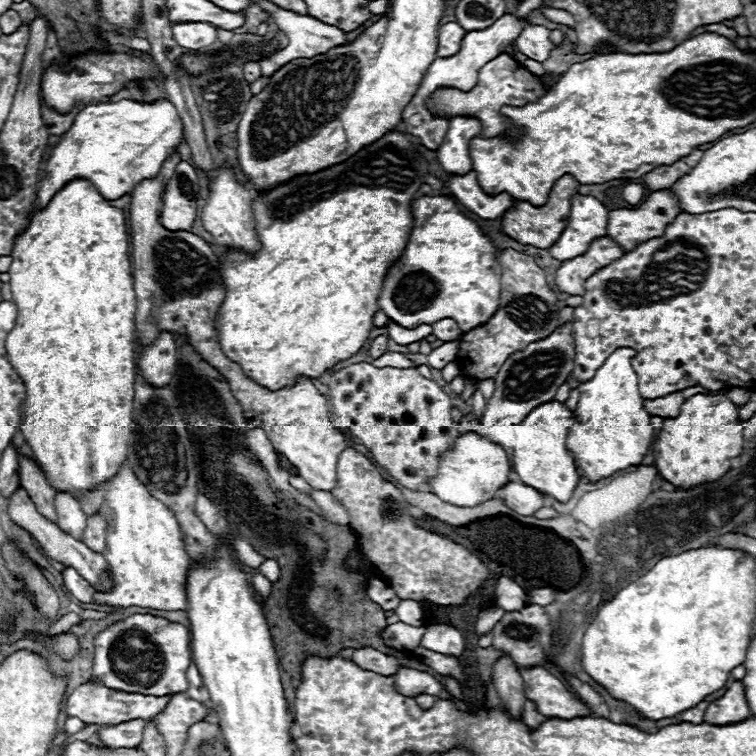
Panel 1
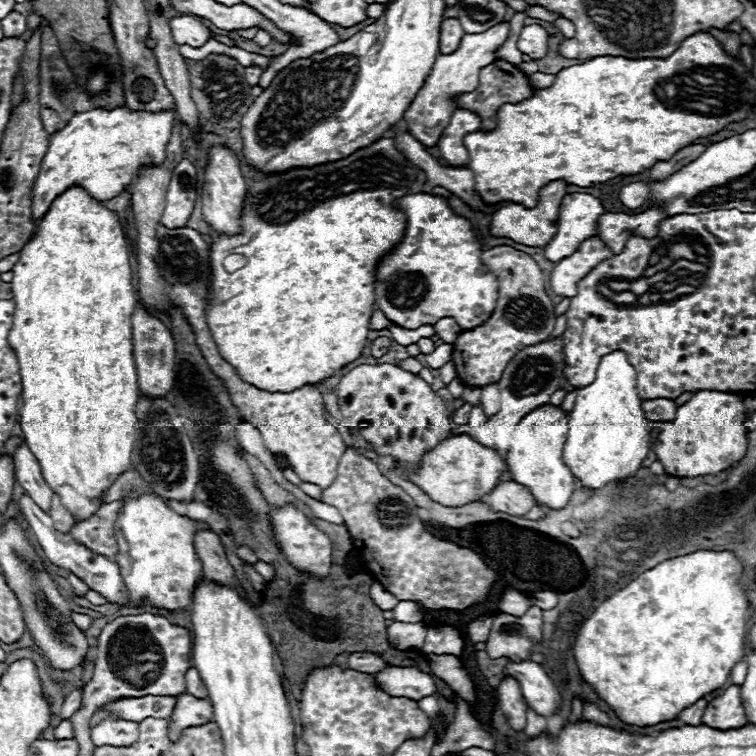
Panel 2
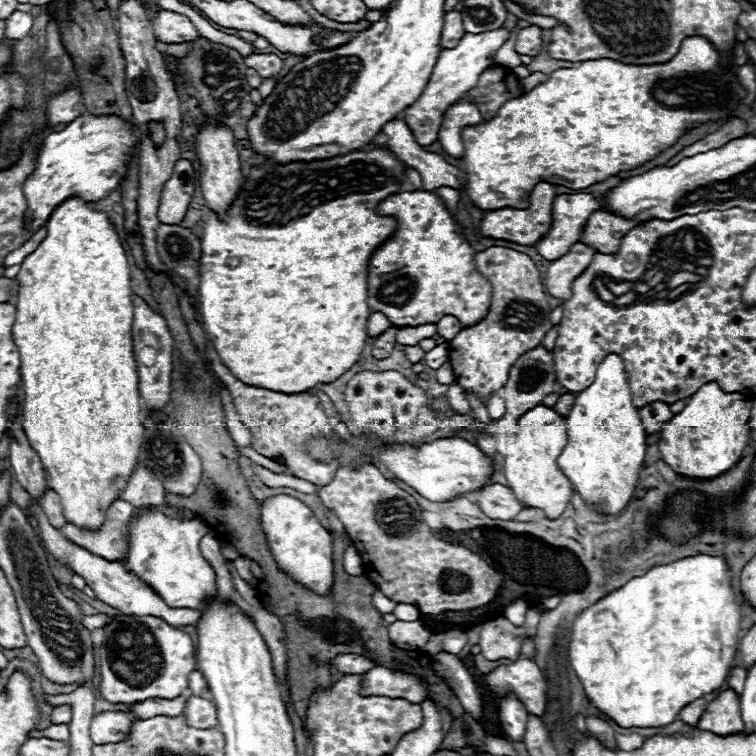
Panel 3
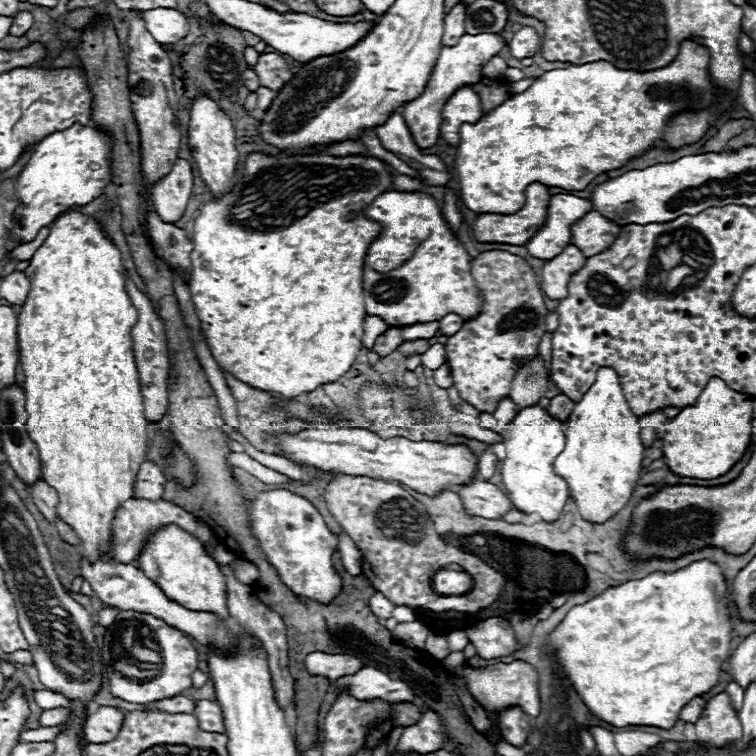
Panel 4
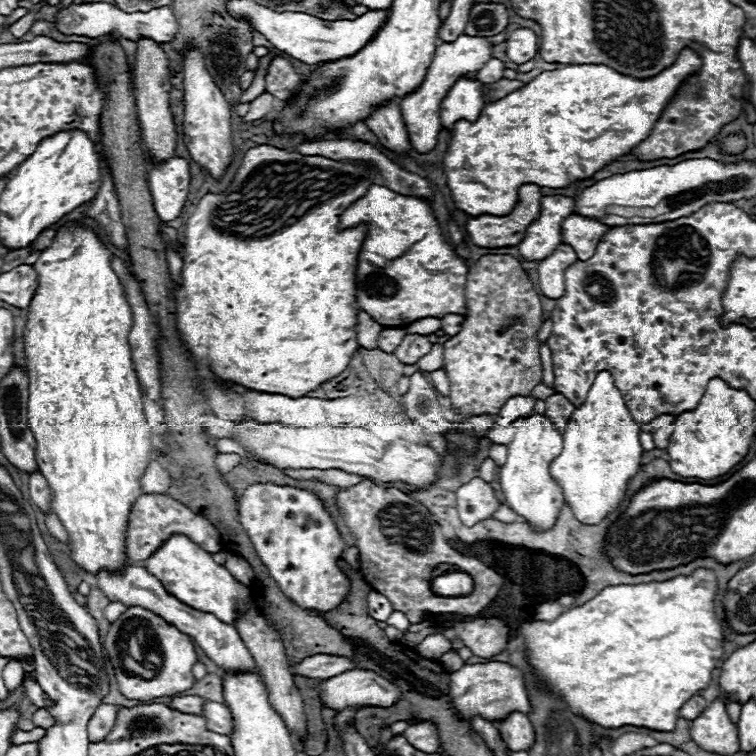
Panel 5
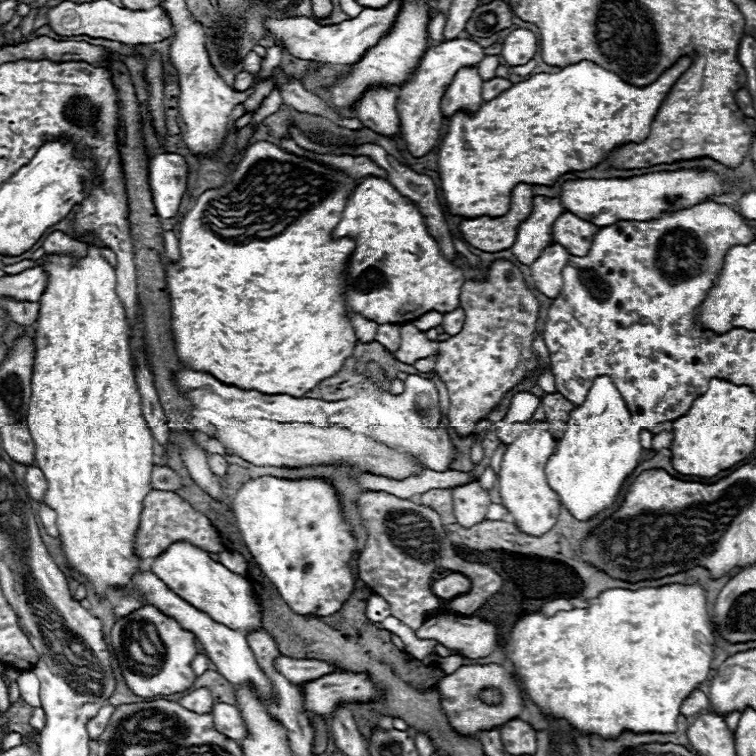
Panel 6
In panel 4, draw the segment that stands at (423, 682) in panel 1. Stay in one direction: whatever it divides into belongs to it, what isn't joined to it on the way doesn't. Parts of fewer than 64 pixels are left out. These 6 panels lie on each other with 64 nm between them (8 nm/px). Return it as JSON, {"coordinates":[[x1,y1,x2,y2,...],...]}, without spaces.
{"coordinates":[[362,668,354,674,336,680,336,692,348,690,356,700,384,700,384,702,410,702,414,698,408,684,402,680,390,680,376,668]]}

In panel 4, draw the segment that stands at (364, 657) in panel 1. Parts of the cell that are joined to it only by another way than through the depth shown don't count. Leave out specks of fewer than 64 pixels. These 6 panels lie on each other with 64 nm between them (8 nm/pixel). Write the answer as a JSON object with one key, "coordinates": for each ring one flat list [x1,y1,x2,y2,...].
{"coordinates":[[314,652,306,656,306,670,312,676,322,676,328,680,336,680,346,674,354,674,362,668,362,662,350,654,324,654]]}

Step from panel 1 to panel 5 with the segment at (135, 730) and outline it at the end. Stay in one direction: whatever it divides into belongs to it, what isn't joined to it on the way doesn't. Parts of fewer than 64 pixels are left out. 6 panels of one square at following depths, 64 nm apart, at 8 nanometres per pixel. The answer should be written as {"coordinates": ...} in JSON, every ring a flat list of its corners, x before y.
{"coordinates":[[100,704,96,708,94,716,88,722,88,738,90,738,90,742,102,742,106,738,106,734,114,726,116,712,118,712,118,706,112,706,112,704]]}

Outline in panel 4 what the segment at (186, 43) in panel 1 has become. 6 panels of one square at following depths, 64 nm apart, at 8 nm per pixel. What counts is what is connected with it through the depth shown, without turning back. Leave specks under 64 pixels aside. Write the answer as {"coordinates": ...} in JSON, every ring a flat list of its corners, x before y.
{"coordinates":[[154,8,142,12,142,20,152,38,160,44,176,44,188,32,186,18,174,8]]}

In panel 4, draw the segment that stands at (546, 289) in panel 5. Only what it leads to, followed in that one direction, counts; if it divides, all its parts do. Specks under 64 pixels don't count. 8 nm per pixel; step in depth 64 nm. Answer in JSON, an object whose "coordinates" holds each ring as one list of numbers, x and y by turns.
{"coordinates":[[568,244,558,256,554,256,552,260,546,260,546,264,542,266,542,274,540,274,540,288,542,292,552,298,552,300,562,300,568,296,568,280,570,276,582,268,586,262,586,258,582,256,582,252]]}

